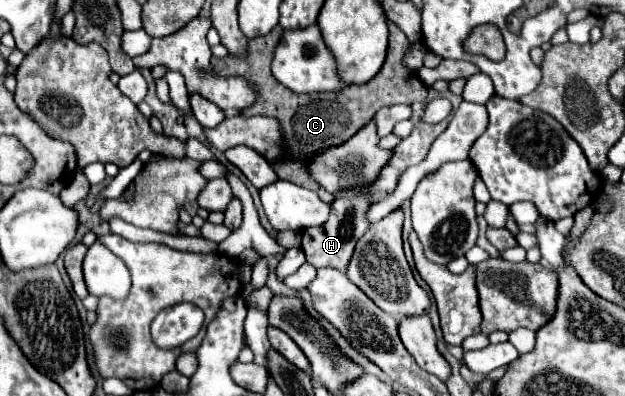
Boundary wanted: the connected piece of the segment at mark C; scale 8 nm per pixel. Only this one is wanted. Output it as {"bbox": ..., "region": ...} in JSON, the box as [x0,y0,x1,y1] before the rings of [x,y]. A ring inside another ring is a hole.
{"bbox":[212,23,428,187],"region":[[[390,23],[388,27],[390,27],[388,57],[386,57],[380,73],[374,79],[370,79],[368,83],[350,85],[348,89],[344,89],[336,95],[296,95],[296,93],[288,91],[284,85],[276,83],[276,79],[272,79],[270,61],[272,61],[274,45],[280,41],[280,35],[282,35],[280,25],[276,25],[264,37],[248,39],[246,57],[228,55],[224,59],[212,59],[212,67],[216,69],[218,75],[222,75],[222,77],[242,75],[244,79],[248,79],[248,81],[252,81],[260,87],[256,103],[250,109],[242,111],[244,117],[268,115],[268,117],[276,117],[280,121],[282,131],[284,131],[284,139],[286,139],[286,149],[288,149],[288,159],[278,161],[274,165],[274,171],[280,179],[306,187],[306,161],[304,159],[308,155],[312,155],[320,149],[340,145],[340,143],[348,141],[348,137],[352,137],[358,129],[362,129],[376,115],[376,111],[384,105],[396,105],[396,103],[412,105],[414,101],[426,101],[426,95],[428,95],[426,85],[418,79],[418,75],[414,71],[410,71],[402,63],[404,55],[412,47],[410,41],[406,39],[406,35],[396,25]]]}

